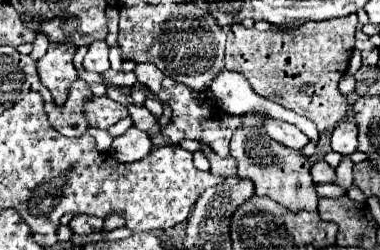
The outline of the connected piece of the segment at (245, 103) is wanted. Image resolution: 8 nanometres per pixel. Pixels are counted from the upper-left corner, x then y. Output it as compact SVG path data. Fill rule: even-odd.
M222 69L216 79L212 81L210 85L210 91L214 93L216 97L216 103L226 111L226 113L232 113L232 115L244 115L248 111L264 111L268 117L276 117L276 119L282 119L282 121L288 121L292 125L298 125L312 141L318 141L320 133L316 131L314 123L306 117L300 117L300 115L294 115L292 111L284 109L282 105L270 101L270 99L264 99L260 95L256 95L250 87L250 83L238 73L238 71L228 71L228 69Z

